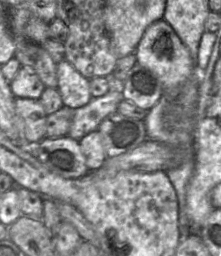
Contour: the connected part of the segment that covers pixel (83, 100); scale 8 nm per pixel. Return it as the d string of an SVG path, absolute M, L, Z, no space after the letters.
M69 62L56 65L57 90L63 105L71 110L85 106L91 99L89 79L82 76Z

